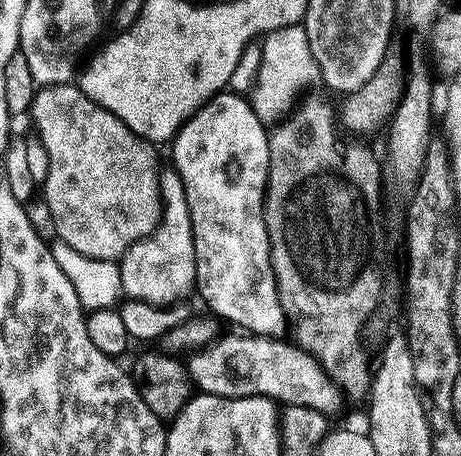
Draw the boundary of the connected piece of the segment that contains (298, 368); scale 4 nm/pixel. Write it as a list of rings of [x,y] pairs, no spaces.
[[[256,335],[220,336],[208,347],[194,352],[187,361],[192,384],[202,393],[216,397],[267,397],[274,403],[306,405],[326,415],[341,409],[341,386],[315,358],[288,340]]]

